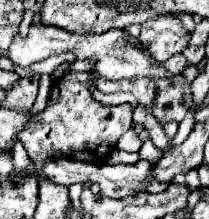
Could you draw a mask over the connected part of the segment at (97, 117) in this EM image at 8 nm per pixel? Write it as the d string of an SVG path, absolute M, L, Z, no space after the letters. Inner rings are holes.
M67 72L53 82L47 108L19 134L19 140L23 142L35 168L43 168L45 160L55 156L103 164L115 150L117 140L131 128L131 104L105 106L91 96L89 86L93 86L97 78L99 76L95 72Z

